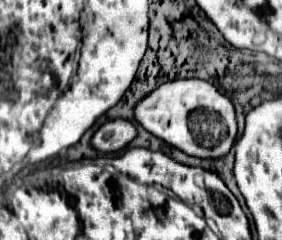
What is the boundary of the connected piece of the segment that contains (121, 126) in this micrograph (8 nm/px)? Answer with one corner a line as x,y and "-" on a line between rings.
114,119
98,127
92,137
92,147
100,153
114,153
124,149
136,137
136,127
132,121

